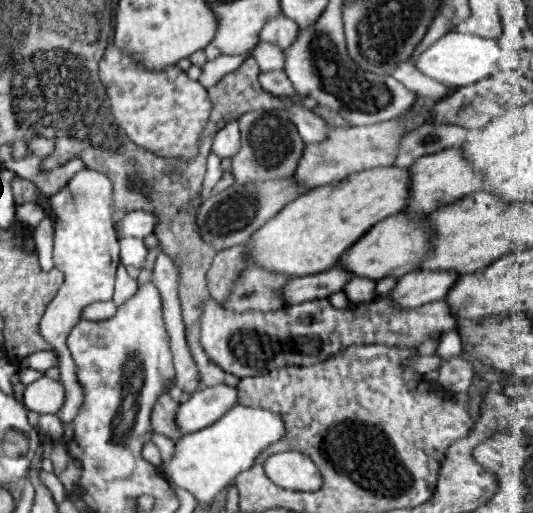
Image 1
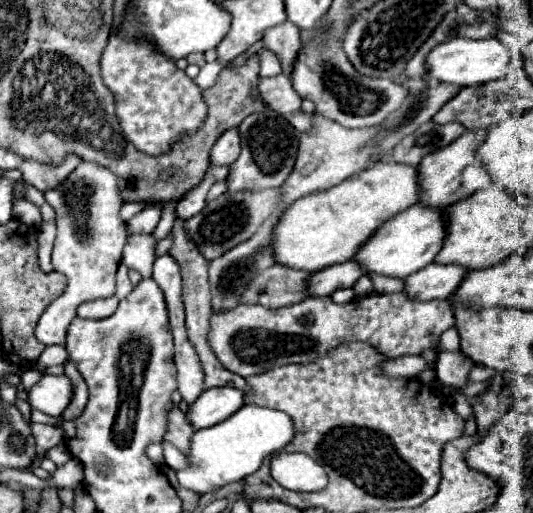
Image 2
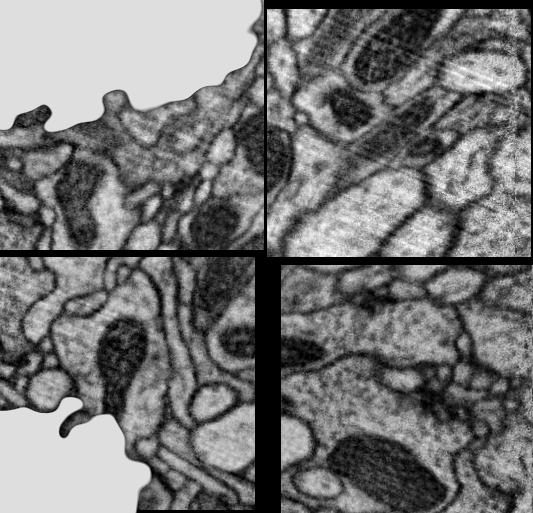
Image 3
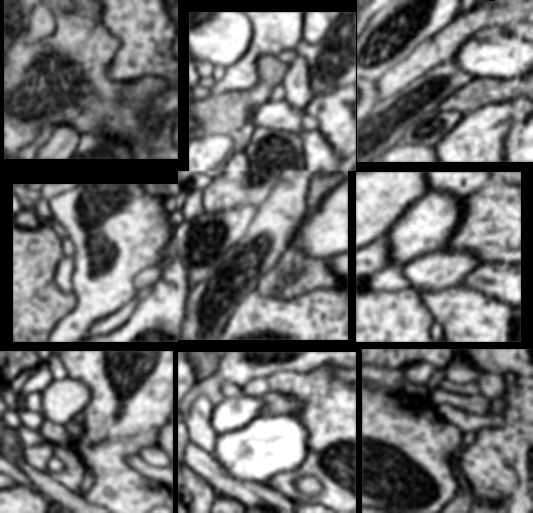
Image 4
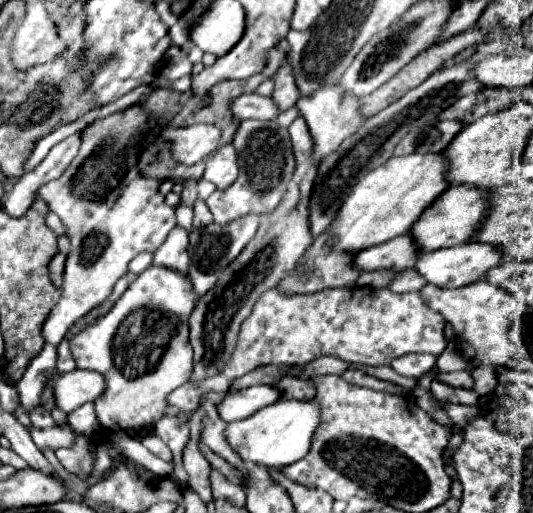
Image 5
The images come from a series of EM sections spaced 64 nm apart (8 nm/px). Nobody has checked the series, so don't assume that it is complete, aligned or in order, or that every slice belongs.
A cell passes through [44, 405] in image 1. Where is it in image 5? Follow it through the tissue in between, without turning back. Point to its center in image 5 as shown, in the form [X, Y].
[74, 389]

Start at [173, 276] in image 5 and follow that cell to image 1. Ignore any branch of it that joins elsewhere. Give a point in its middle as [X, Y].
[125, 363]

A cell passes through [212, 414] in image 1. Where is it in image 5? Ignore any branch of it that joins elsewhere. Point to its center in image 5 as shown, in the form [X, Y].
[235, 407]

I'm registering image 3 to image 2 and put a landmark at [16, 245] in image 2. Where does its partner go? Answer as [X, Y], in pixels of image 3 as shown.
[13, 238]

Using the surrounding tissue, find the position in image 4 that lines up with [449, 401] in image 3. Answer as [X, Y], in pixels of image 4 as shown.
[442, 399]

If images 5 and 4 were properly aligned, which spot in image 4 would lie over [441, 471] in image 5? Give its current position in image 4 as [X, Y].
[448, 477]

